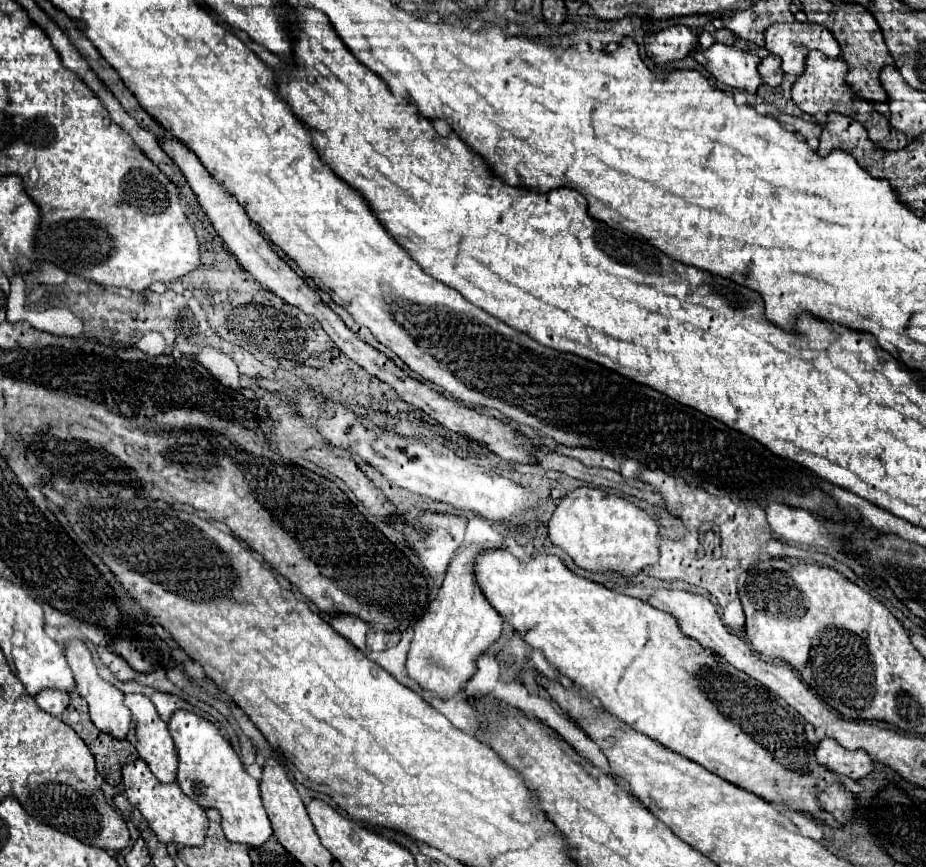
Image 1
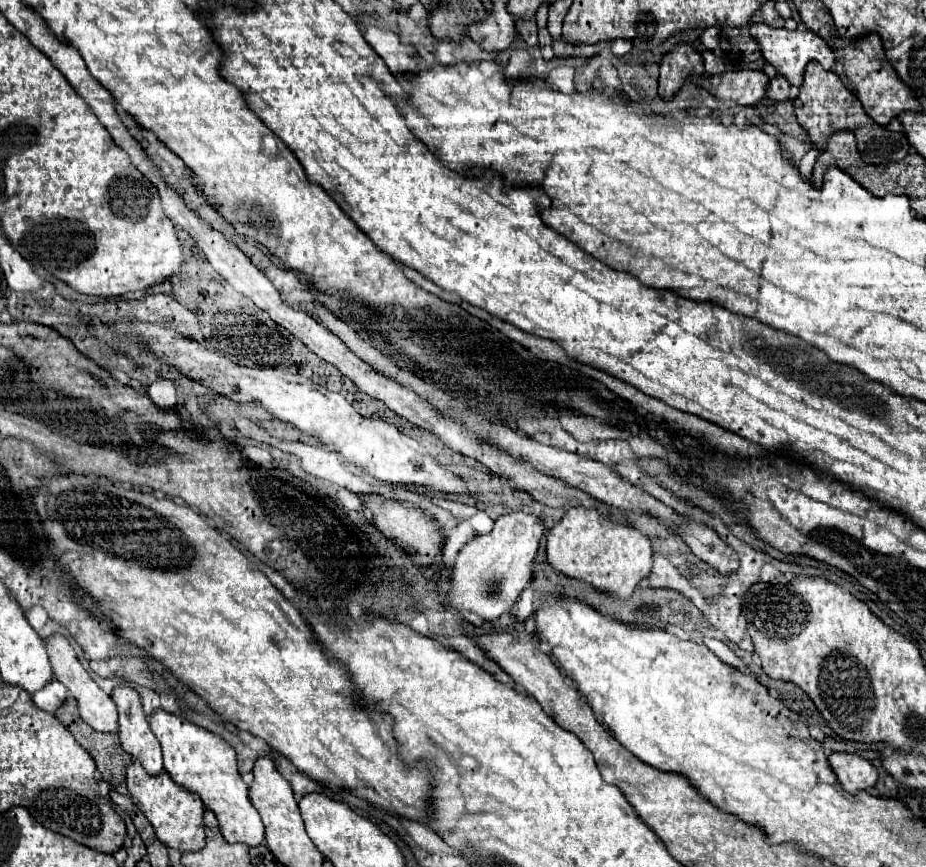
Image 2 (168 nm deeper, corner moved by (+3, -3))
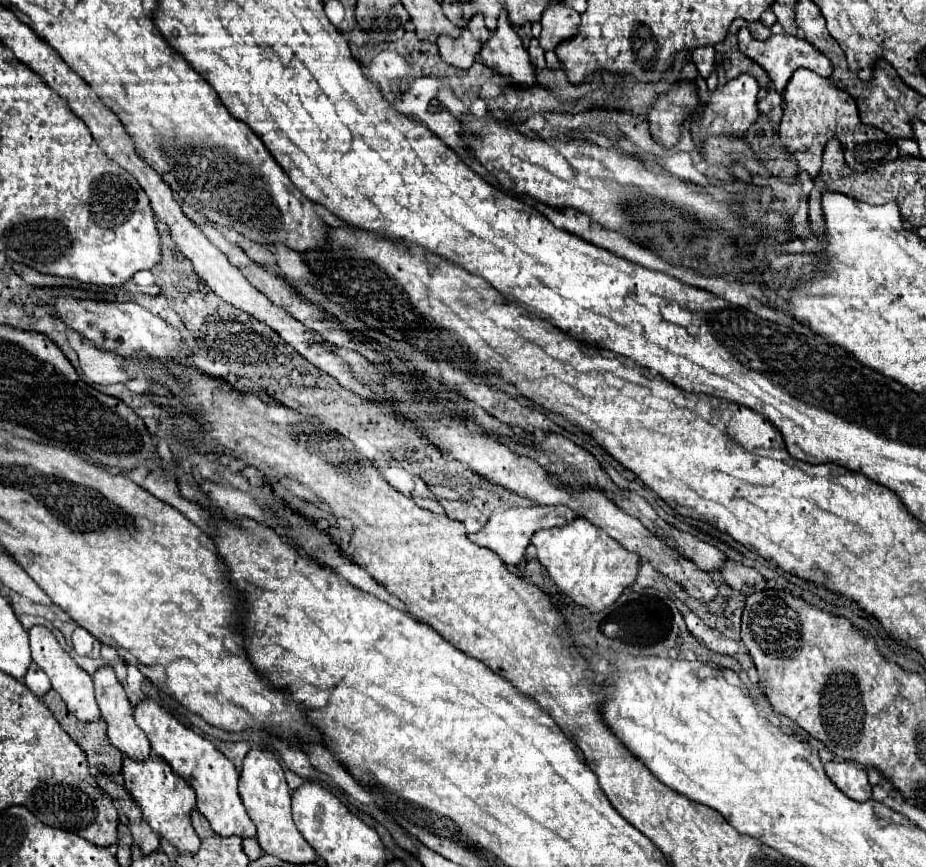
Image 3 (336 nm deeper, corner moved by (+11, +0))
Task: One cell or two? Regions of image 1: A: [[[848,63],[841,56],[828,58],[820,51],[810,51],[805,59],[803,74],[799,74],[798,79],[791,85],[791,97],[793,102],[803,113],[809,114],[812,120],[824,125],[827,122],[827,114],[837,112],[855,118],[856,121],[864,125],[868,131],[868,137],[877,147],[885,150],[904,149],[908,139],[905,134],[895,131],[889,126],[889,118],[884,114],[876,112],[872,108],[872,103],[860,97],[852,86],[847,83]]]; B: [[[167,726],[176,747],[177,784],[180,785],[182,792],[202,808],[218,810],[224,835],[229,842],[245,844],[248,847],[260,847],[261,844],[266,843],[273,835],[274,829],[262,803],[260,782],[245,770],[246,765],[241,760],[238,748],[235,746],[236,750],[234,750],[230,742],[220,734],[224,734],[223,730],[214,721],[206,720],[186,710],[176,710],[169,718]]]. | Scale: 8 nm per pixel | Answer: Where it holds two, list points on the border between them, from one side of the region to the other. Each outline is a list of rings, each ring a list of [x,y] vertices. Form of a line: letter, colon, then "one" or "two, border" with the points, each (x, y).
A: one
B: one

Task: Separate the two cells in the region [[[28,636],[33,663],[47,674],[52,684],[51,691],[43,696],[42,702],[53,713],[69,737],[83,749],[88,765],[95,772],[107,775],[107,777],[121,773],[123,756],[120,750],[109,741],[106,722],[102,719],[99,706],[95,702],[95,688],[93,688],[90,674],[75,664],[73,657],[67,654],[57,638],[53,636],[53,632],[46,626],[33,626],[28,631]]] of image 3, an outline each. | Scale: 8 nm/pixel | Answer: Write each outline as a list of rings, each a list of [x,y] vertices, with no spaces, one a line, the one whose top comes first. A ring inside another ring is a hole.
[[[43,625],[33,626],[28,631],[30,638],[31,657],[33,663],[47,674],[52,684],[52,690],[57,692],[65,702],[66,708],[81,722],[97,722],[102,719],[99,706],[95,702],[95,688],[90,674],[87,674],[80,666],[75,664],[73,657],[61,647],[53,632]]]
[[[52,689],[43,696],[42,702],[53,713],[69,737],[83,749],[88,765],[95,772],[107,775],[107,777],[122,772],[122,753],[111,745],[104,719],[97,722],[81,722],[69,712],[65,702]]]

